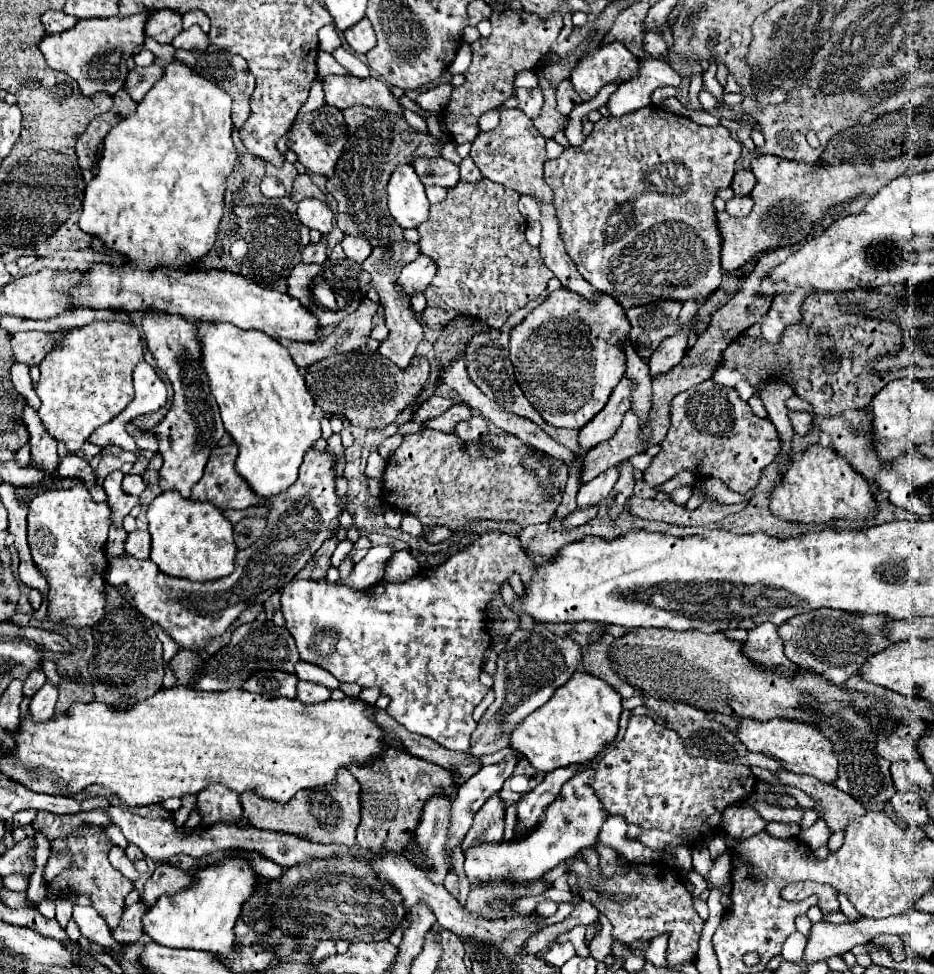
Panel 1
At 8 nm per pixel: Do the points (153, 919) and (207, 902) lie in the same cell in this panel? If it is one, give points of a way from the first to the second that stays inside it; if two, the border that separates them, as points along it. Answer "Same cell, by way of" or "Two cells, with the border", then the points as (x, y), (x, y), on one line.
Same cell, by way of (197, 919)

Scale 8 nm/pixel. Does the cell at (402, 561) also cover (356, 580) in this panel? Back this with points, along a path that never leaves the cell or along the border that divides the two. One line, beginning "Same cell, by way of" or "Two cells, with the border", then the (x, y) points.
Two cells, with the border (383, 579), (385, 574), (385, 567), (387, 566), (388, 560), (392, 557), (392, 554), (395, 554), (395, 551)

